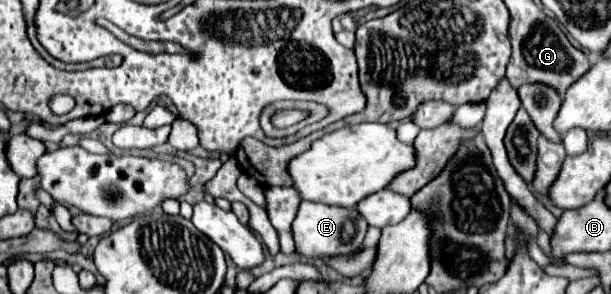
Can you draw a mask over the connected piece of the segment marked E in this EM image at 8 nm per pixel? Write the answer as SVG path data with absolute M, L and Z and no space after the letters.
M302 201L298 207L298 215L292 223L292 235L296 243L296 253L304 259L330 259L334 255L350 255L354 253L364 235L366 235L366 221L358 215L356 209L342 209L330 207L324 203Z

